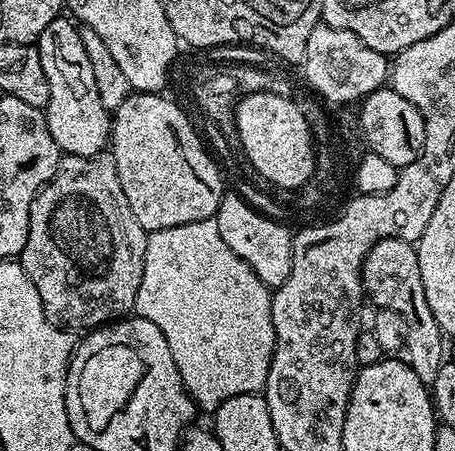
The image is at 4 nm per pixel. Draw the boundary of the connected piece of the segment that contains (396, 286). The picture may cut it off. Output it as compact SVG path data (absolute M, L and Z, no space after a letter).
M383 239L370 249L364 258L362 269L367 298L377 303L377 308L400 315L406 321L409 332L423 332L424 323L430 321L430 305L426 305L426 293L422 289L422 277L418 273L418 257L413 244L405 239Z

